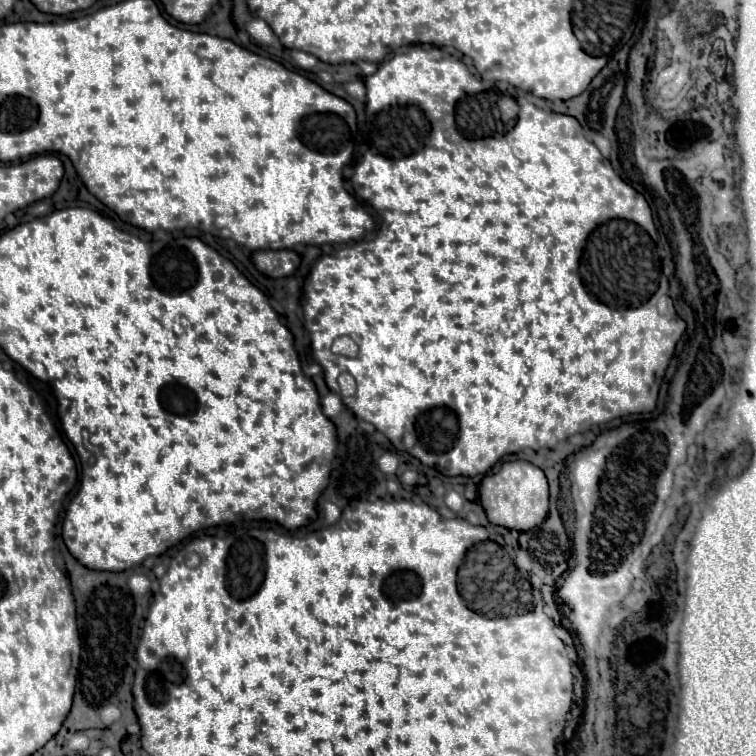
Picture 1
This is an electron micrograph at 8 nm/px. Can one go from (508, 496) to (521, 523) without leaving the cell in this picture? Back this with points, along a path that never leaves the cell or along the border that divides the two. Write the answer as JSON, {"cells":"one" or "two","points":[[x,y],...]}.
{"cells":"one","points":[[521,504]]}

